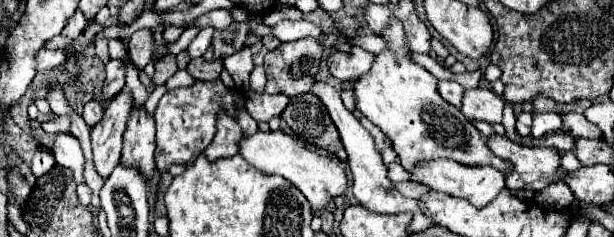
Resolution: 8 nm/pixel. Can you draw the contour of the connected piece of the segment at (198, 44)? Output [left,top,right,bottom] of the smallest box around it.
[187,26,215,58]

